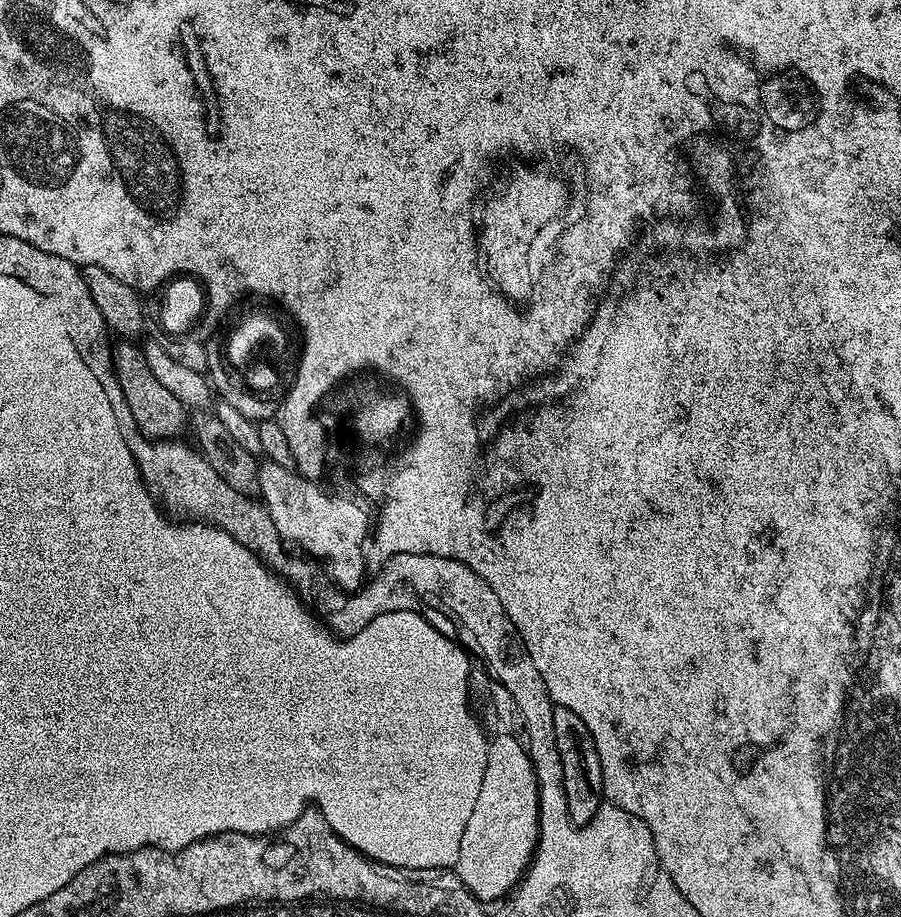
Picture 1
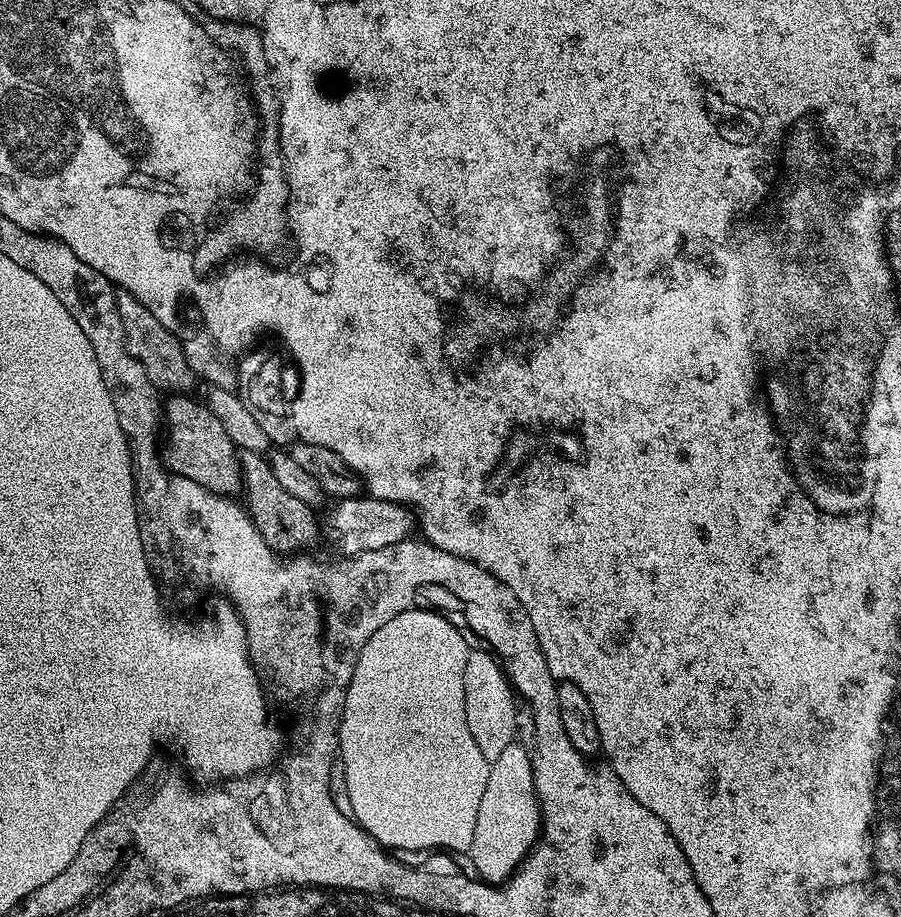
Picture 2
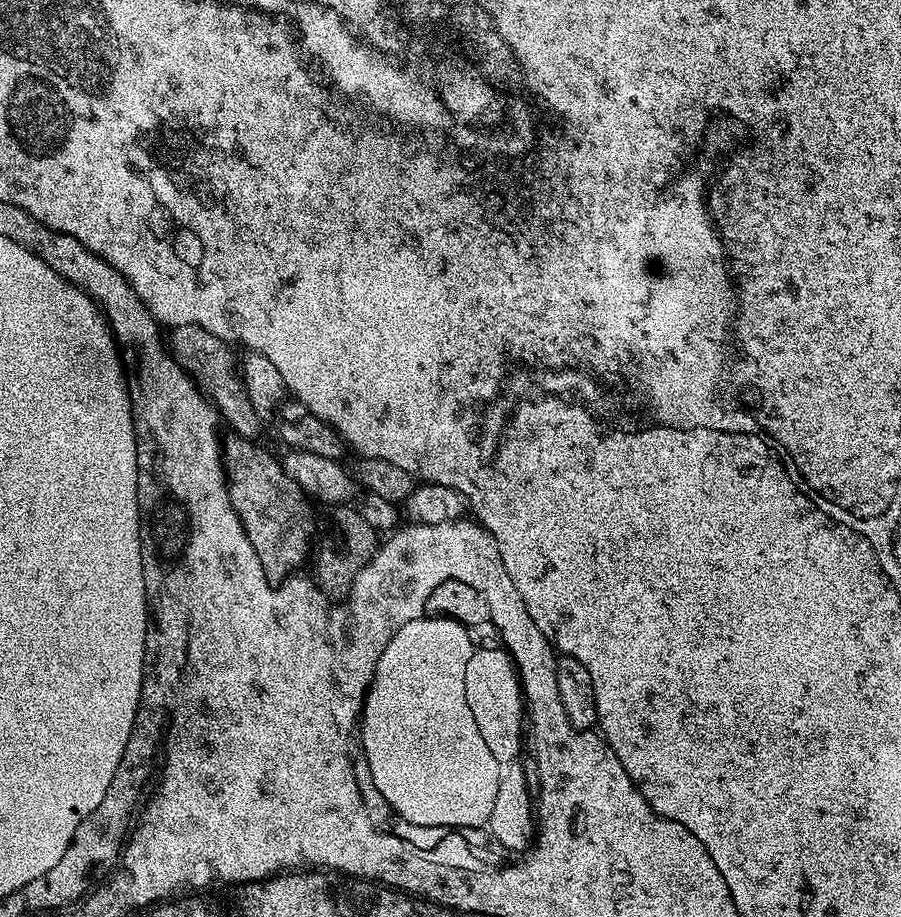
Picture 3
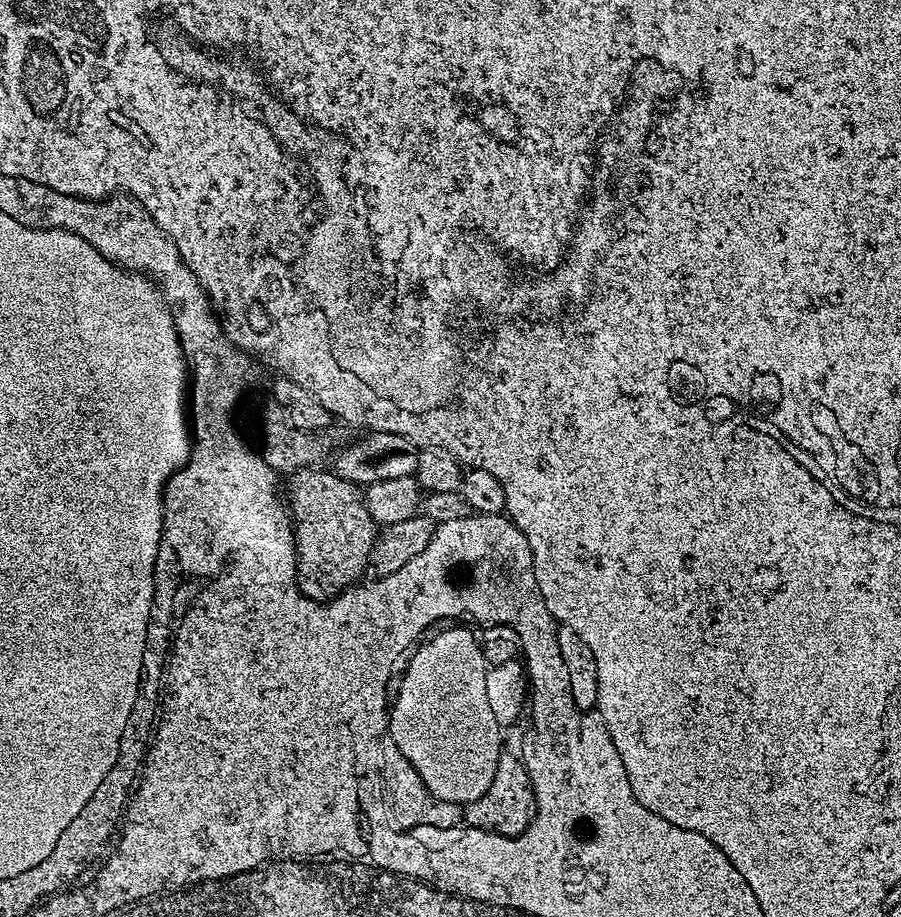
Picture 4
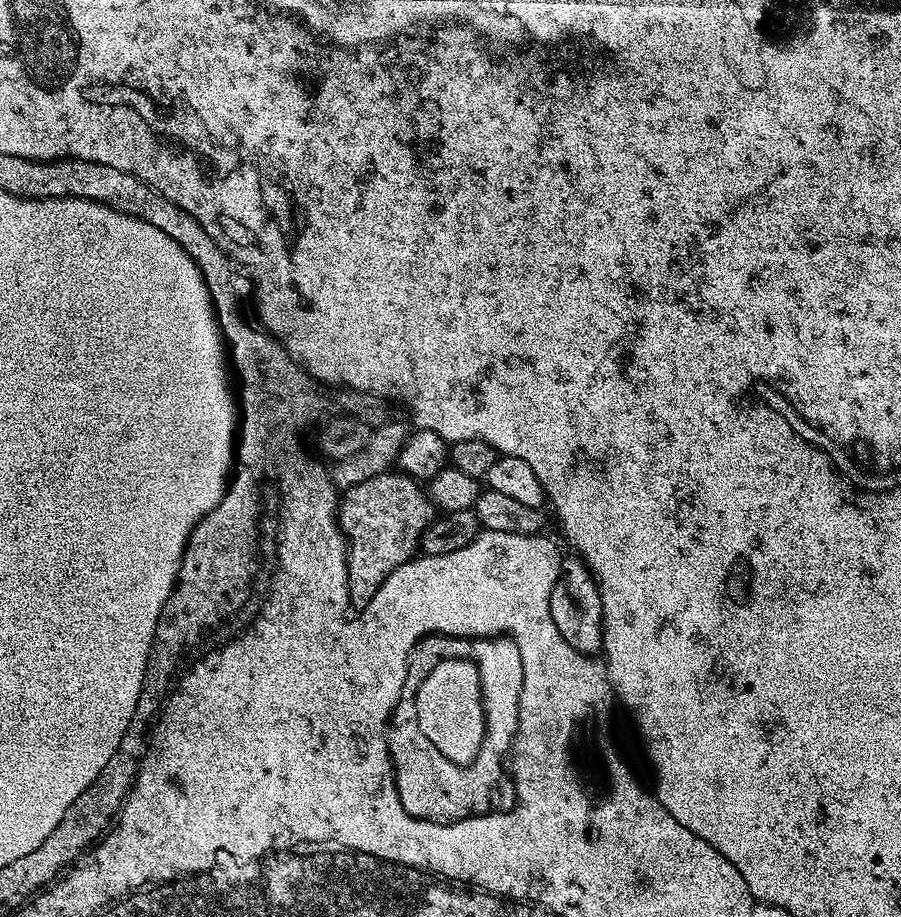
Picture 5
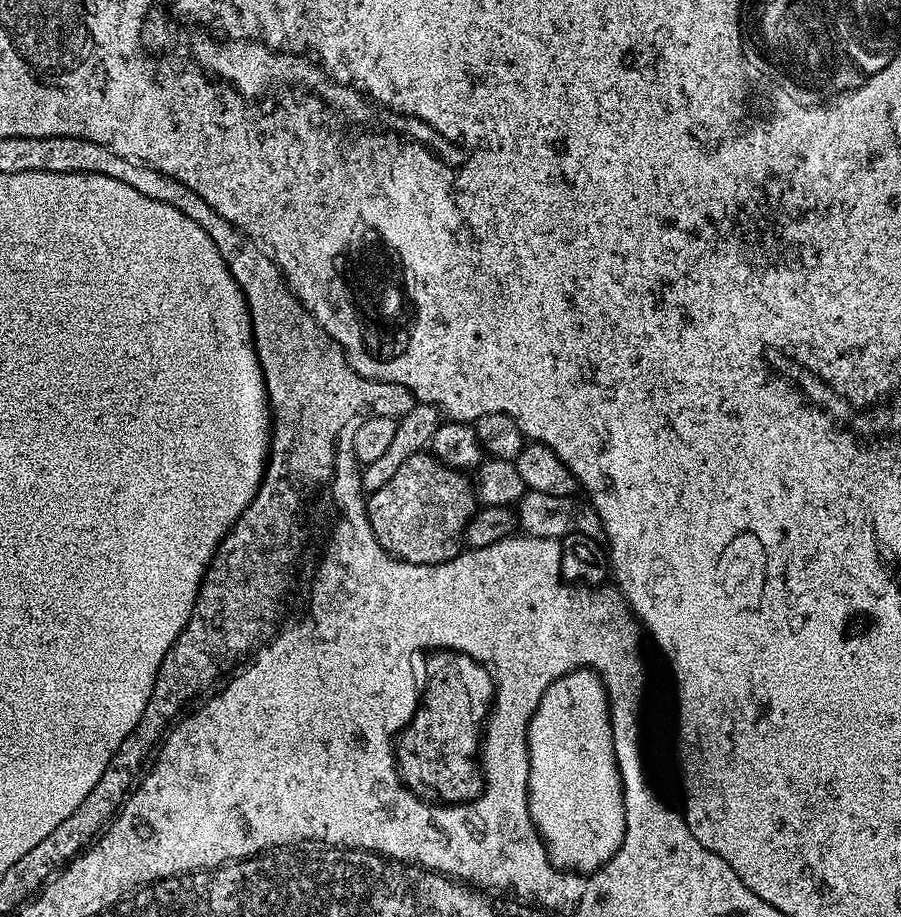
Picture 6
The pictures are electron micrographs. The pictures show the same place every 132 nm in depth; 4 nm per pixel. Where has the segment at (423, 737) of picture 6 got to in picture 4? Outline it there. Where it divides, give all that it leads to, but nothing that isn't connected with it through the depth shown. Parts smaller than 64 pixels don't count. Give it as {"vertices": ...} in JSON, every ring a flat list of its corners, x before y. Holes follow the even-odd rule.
{"vertices":[[513,726,508,729,506,736,506,747,501,751,498,770,494,774,494,782,490,782,490,790,486,794,482,794,482,798,463,805,463,807,454,807,450,802,437,800,436,797,430,794,430,790,422,782,419,770,414,765,411,765,406,758,402,758,399,754,393,755,392,780,390,776,390,787,386,792,386,800,392,803,392,816,396,819,393,820,395,827,401,830,410,828,450,828,457,822,463,821,469,828,482,828,486,832,497,831,501,836,514,837,522,835,532,824,533,818,536,817,536,789,534,787,534,779,532,780,531,774,528,773,529,765,526,763,526,760,526,765,524,765,524,760,520,757,523,752,524,755,526,752,526,740,523,730,520,729,520,726]]}

